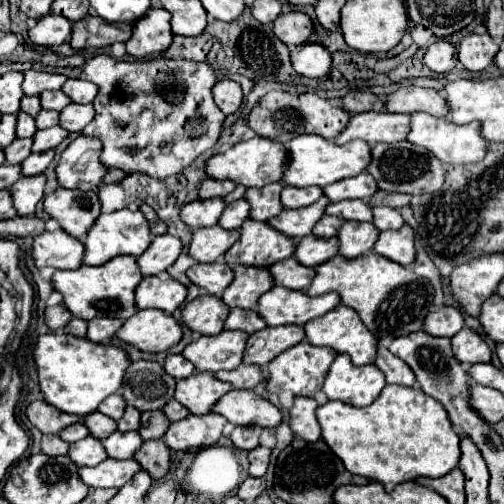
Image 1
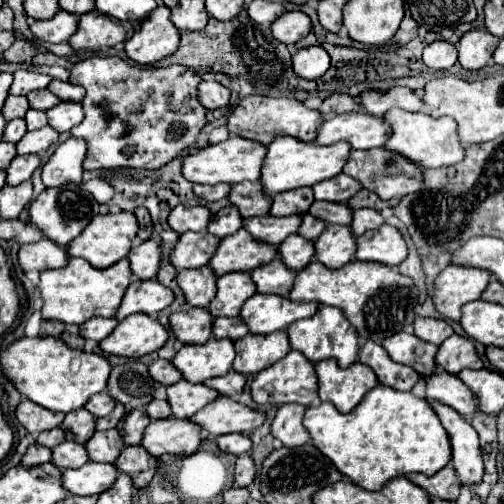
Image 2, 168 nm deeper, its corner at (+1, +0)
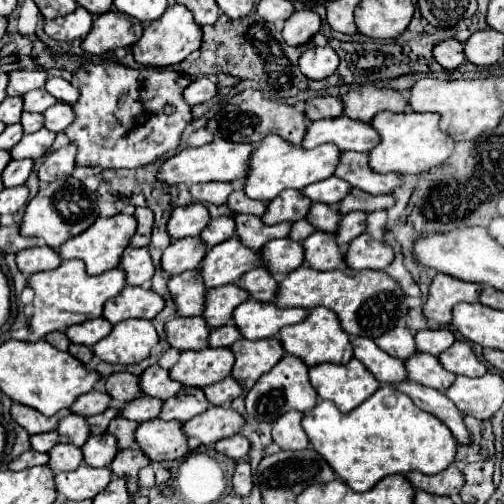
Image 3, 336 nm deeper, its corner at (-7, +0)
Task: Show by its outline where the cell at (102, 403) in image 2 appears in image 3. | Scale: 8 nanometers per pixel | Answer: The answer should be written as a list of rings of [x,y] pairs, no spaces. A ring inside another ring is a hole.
[[[92,390],[84,396],[80,396],[80,400],[76,400],[76,404],[72,404],[72,412],[74,414],[80,414],[84,418],[90,418],[90,416],[96,416],[100,412],[104,412],[108,406],[110,406],[110,396],[106,392],[100,392],[100,390]]]

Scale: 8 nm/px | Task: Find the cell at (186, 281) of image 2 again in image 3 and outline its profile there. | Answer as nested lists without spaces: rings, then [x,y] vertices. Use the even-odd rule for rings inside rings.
[[[188,270],[170,276],[168,288],[178,306],[180,316],[202,316],[206,308],[206,284],[200,270]]]

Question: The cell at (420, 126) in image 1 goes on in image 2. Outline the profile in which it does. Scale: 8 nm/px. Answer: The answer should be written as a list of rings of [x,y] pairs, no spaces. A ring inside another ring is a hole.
[[[392,108],[382,116],[382,120],[386,124],[390,124],[390,128],[392,128],[392,136],[388,138],[384,148],[388,148],[424,168],[442,168],[442,166],[456,164],[464,158],[464,148],[456,134],[456,122],[450,116],[432,118],[424,112],[406,112],[400,108]]]

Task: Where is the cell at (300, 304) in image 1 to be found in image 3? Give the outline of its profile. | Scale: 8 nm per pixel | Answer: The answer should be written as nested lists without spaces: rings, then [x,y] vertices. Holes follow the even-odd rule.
[[[250,298],[236,308],[232,320],[244,338],[262,340],[272,338],[284,326],[302,322],[304,316],[308,316],[308,310],[304,308],[278,308],[274,302],[260,302]]]

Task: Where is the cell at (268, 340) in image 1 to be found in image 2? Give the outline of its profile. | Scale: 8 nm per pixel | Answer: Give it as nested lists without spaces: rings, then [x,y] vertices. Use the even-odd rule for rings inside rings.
[[[284,330],[272,332],[272,334],[248,334],[234,342],[236,358],[232,368],[244,376],[258,374],[260,370],[268,368],[272,362],[278,362],[280,358],[290,352],[288,336]]]

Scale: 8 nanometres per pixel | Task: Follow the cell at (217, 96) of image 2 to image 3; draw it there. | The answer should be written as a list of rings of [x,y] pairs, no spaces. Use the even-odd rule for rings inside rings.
[[[196,78],[184,92],[184,98],[188,100],[190,106],[214,100],[216,96],[218,96],[218,86],[216,86],[216,82],[208,80],[208,78]]]

